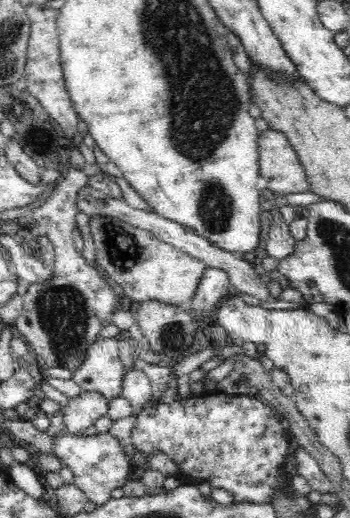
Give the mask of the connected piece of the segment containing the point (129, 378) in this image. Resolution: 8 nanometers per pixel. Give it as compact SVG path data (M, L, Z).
M128 369L121 383L121 397L132 405L132 413L137 415L147 403L153 399L151 393L151 377L141 369Z

